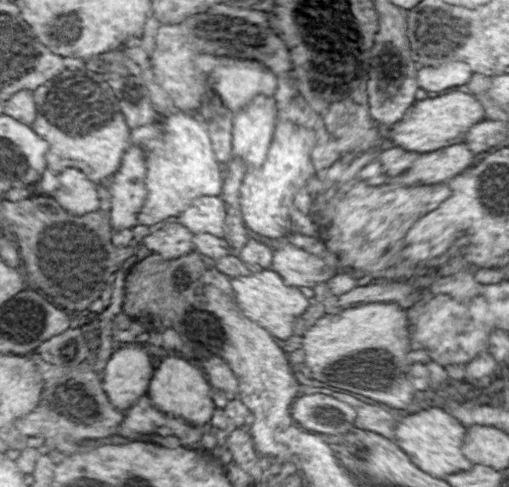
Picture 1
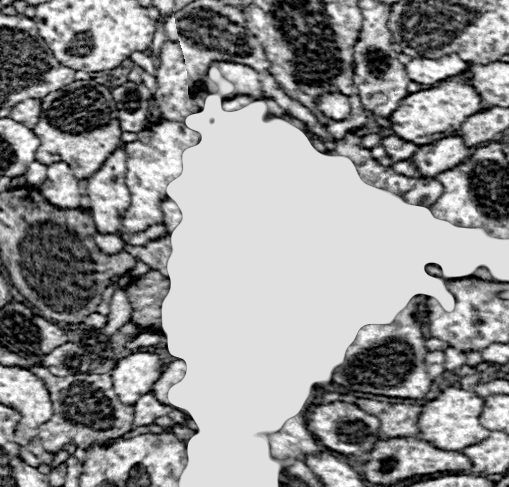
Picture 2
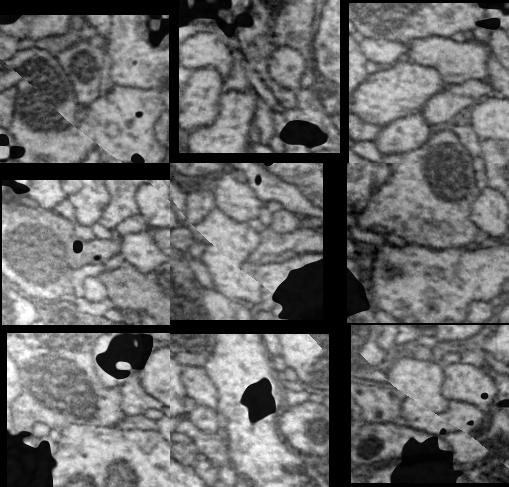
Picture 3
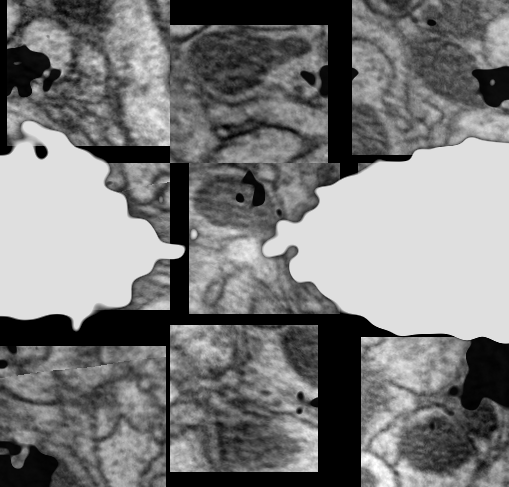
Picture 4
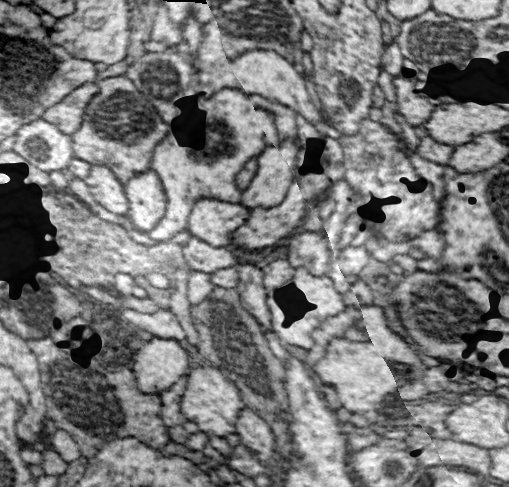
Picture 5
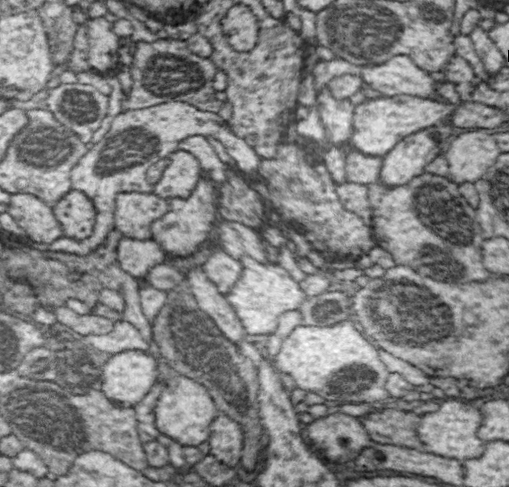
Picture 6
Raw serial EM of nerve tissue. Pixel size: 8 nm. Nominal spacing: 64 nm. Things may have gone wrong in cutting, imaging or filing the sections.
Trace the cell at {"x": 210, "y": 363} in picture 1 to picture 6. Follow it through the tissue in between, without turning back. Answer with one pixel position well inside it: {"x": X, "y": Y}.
{"x": 226, "y": 440}

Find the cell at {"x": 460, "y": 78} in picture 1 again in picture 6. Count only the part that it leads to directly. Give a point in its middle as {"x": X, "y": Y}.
{"x": 343, "y": 88}

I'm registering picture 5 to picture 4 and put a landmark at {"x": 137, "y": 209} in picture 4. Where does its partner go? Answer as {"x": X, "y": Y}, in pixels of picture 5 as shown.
{"x": 138, "y": 241}

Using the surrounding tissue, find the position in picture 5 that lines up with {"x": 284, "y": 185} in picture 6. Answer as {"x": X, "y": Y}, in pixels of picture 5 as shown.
{"x": 361, "y": 158}

